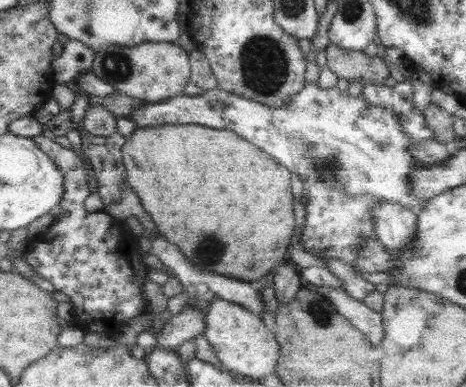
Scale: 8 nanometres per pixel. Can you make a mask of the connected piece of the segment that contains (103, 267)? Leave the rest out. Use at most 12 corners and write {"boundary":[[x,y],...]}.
{"boundary":[[32,138],[66,195],[23,258],[70,297],[72,323],[117,338],[149,309],[139,237],[87,211],[75,151]]}

